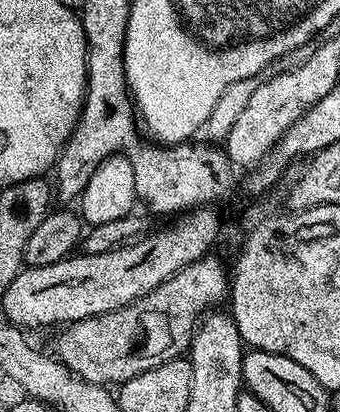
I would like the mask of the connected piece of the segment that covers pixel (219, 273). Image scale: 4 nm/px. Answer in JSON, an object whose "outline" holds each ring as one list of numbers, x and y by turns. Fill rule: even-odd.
{"outline":[[209,253,203,259,178,269,178,273,174,273,169,279,162,281,162,285,158,285,158,289,146,293,146,297,142,297,122,309,86,317,79,319,76,323,61,326,57,330,60,332,56,335,55,358,78,378,101,385,125,383,150,369,158,369,158,365,166,365,166,361,181,358,191,348,192,332,196,330,196,325,202,316,209,309,220,305,223,299,225,302,230,291,229,268,226,263,215,259,214,256,215,254]]}

